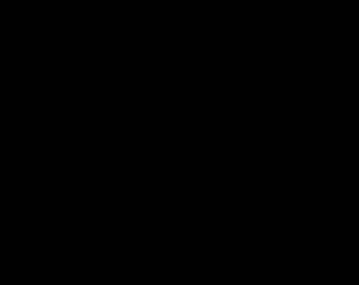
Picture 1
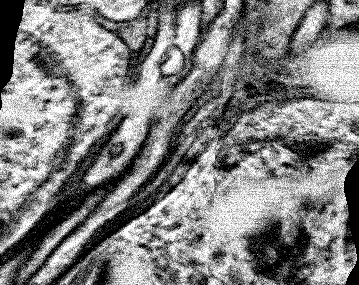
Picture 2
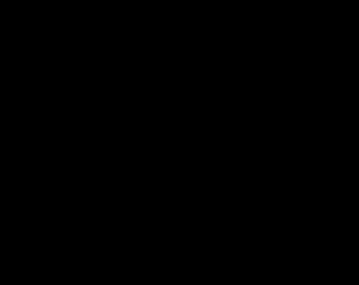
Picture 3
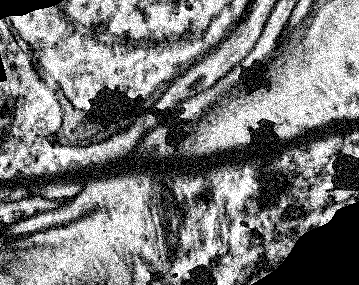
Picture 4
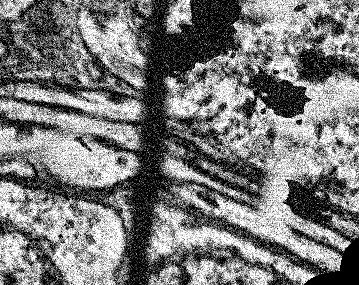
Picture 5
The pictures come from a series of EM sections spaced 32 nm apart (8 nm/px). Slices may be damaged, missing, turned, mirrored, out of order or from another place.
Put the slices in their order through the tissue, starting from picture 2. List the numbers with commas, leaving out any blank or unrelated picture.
2, 4, 5

